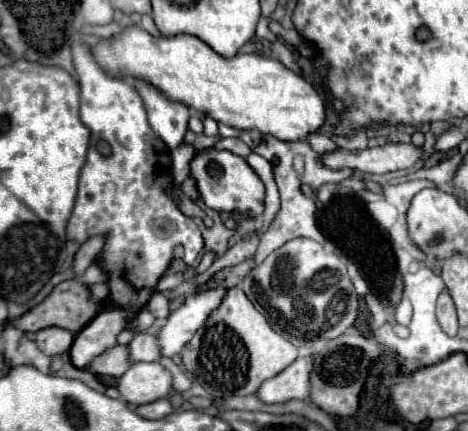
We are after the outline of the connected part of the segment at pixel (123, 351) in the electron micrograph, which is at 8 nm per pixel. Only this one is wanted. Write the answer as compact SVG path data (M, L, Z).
M115 346L111 350L107 350L105 354L101 354L99 358L95 358L89 366L89 370L93 374L103 374L103 376L115 376L119 378L121 374L125 374L125 370L131 366L129 362L129 352L127 346Z

